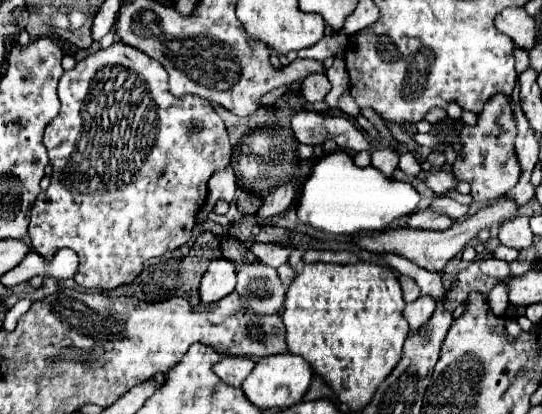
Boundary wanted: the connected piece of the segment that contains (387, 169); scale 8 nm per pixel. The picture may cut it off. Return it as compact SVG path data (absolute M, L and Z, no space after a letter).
M373 149L371 155L371 164L382 170L386 176L393 176L393 171L399 163L399 154L387 154L387 149Z

